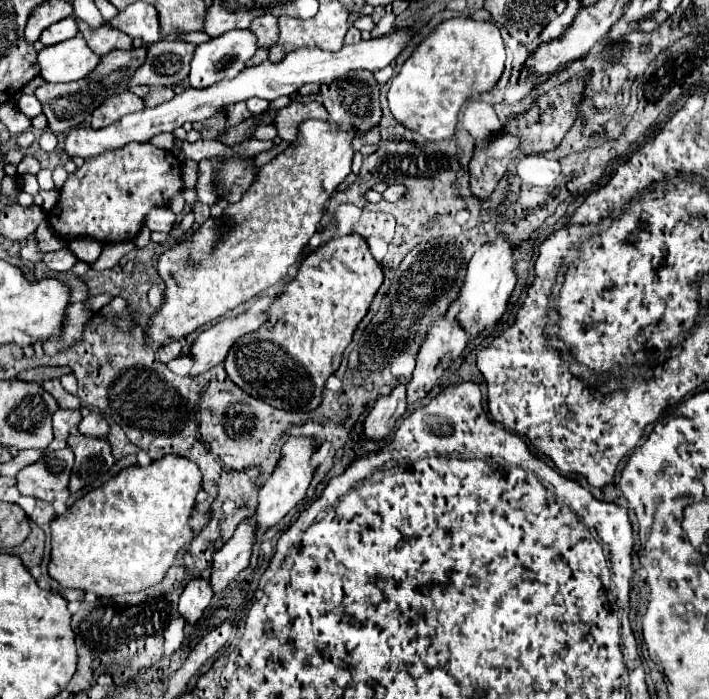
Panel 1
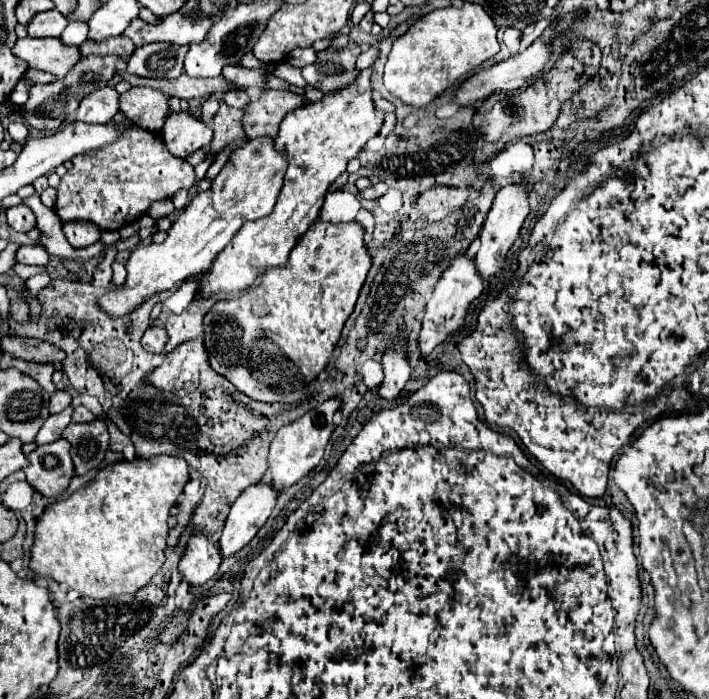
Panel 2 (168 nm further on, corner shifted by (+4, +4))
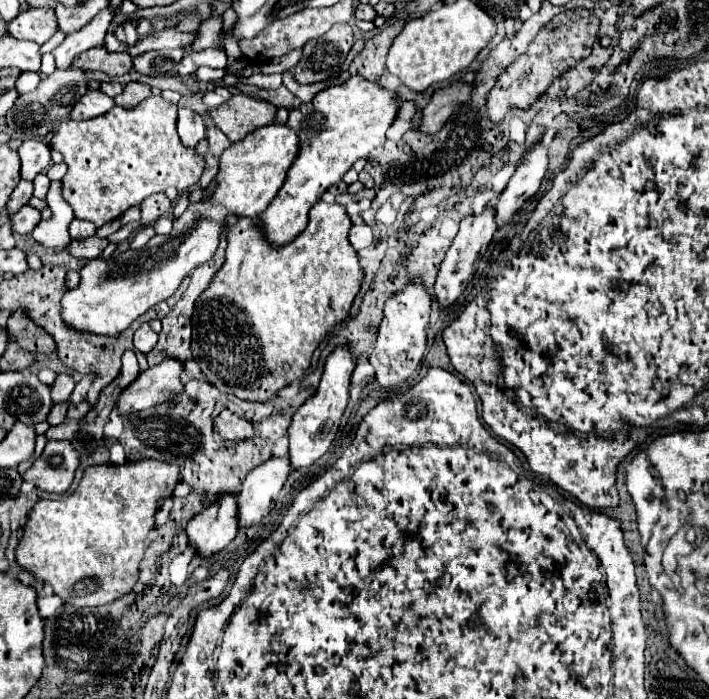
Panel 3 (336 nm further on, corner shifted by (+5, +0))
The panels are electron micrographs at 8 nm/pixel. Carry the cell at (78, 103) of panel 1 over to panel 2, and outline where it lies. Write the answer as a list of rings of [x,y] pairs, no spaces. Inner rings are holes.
[[[111,55],[83,57],[83,61],[79,61],[79,65],[75,65],[75,69],[71,69],[71,73],[67,73],[67,77],[57,79],[55,83],[49,83],[49,85],[39,85],[39,83],[33,85],[29,91],[29,99],[23,105],[13,105],[13,103],[7,103],[7,105],[11,105],[21,115],[21,119],[27,125],[31,125],[33,129],[37,129],[37,131],[59,131],[61,127],[67,125],[67,121],[75,119],[75,111],[79,107],[79,101],[87,93],[107,85],[107,81],[117,71],[117,61],[119,61],[119,57],[111,57]]]

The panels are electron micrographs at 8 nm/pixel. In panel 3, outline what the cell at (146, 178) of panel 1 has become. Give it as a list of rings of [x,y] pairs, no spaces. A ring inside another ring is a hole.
[[[148,97],[134,109],[114,107],[110,113],[90,121],[66,119],[56,127],[50,147],[60,151],[68,165],[68,173],[62,179],[64,201],[72,207],[76,219],[92,221],[96,227],[118,219],[126,209],[140,205],[148,195],[164,193],[168,187],[176,187],[180,193],[190,191],[200,181],[204,169],[204,159],[180,143],[176,133],[176,105],[162,97]]]

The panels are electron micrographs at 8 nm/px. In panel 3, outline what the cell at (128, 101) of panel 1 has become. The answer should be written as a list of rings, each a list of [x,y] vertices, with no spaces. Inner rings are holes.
[[[88,91],[72,109],[70,119],[74,121],[86,121],[86,119],[94,119],[98,115],[108,113],[114,107],[114,99],[110,99],[106,93],[102,91]]]

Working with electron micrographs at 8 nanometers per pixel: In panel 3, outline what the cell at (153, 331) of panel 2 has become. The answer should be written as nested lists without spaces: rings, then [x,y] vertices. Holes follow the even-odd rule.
[[[148,323],[140,325],[140,329],[134,333],[134,347],[142,353],[150,353],[156,343],[158,343],[158,335],[150,329]]]

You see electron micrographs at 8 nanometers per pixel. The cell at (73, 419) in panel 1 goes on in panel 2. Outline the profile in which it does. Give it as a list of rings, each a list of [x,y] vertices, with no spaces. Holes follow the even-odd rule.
[[[59,389],[59,391],[55,391],[55,393],[51,393],[51,401],[49,401],[49,411],[51,413],[59,413],[59,411],[63,411],[65,407],[69,407],[71,405],[71,395],[67,393],[67,391],[63,391],[63,389]]]

